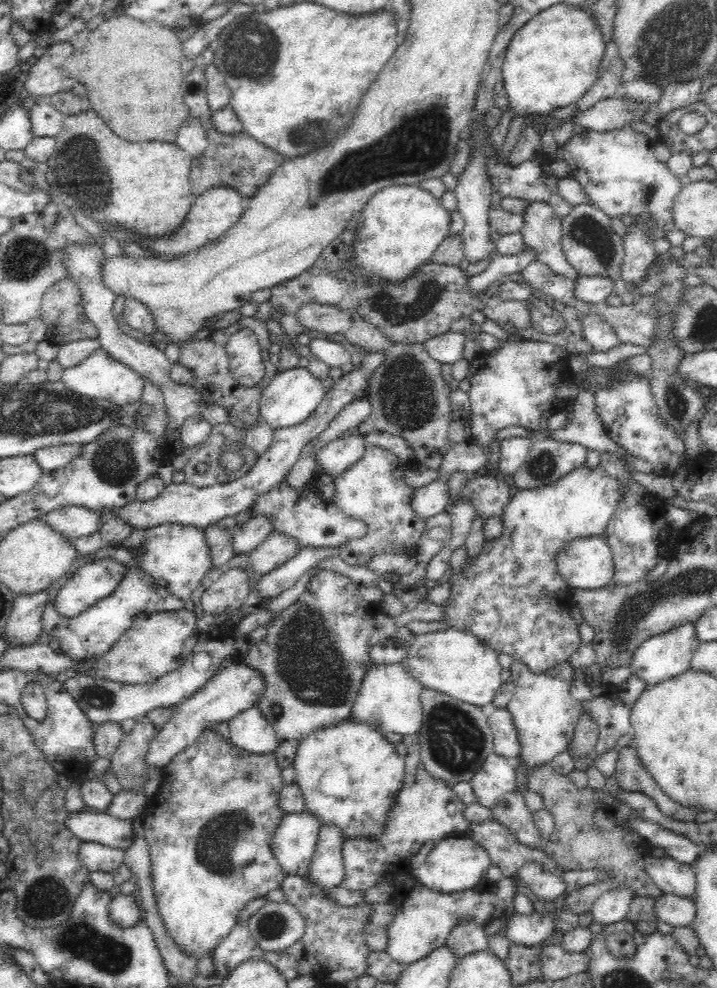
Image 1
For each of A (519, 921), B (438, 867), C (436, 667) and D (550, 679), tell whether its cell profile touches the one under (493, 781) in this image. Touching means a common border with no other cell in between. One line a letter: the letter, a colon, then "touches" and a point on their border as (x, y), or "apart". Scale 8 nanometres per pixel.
A: apart
B: apart
C: apart
D: touches (516, 774)

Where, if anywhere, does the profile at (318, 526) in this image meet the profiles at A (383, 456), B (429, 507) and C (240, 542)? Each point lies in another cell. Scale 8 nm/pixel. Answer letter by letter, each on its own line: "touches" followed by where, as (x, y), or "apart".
A: touches (351, 518)
B: apart
C: touches (267, 517)

